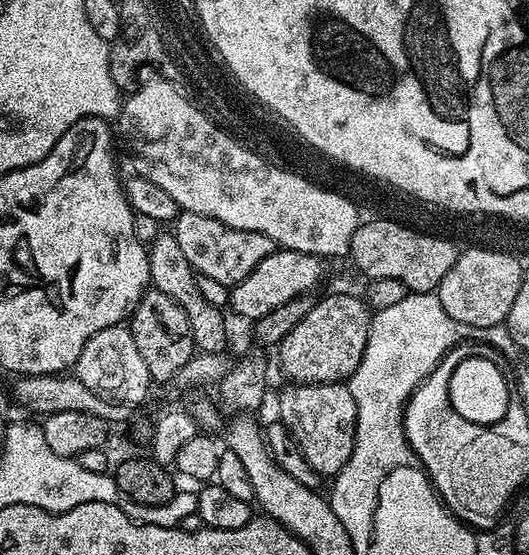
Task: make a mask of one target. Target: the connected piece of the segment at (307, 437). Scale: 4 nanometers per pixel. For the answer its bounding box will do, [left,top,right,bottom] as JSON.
[278,382,357,477]

